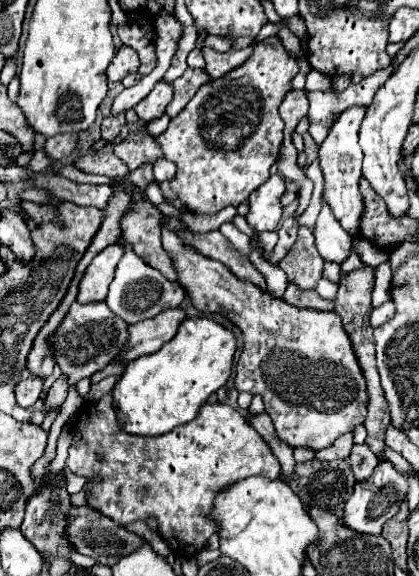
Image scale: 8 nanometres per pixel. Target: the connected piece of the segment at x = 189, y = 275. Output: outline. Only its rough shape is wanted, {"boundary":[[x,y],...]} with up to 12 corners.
{"boundary":[[162,247],[202,313],[242,331],[234,387],[284,443],[364,423],[336,313],[298,309],[186,247]]}

